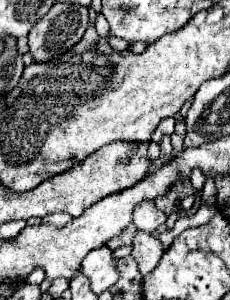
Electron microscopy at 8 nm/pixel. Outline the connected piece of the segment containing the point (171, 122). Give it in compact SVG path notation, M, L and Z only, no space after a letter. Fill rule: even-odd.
M168 117L168 119L160 121L160 125L156 127L156 131L152 135L152 141L158 143L158 141L162 141L164 135L172 135L174 133L174 125L176 125L176 119L174 117Z

